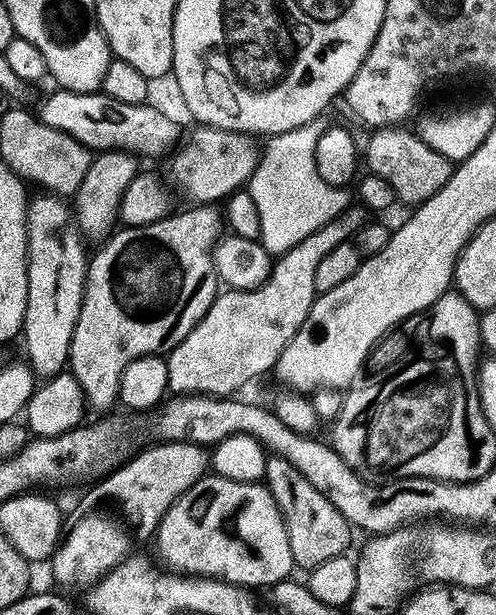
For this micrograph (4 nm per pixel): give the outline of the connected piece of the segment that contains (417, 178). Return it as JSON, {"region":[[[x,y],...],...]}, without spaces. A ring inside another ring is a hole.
{"region":[[[383,126],[372,131],[373,134],[366,142],[363,142],[363,162],[367,167],[368,173],[379,176],[383,180],[387,180],[387,184],[391,184],[393,189],[393,197],[398,203],[406,202],[409,208],[416,208],[421,203],[426,202],[431,196],[435,196],[435,192],[439,192],[439,188],[443,188],[443,184],[447,184],[449,177],[453,175],[455,169],[454,163],[448,158],[443,157],[439,152],[435,152],[435,148],[431,148],[421,138],[421,135],[412,129],[400,126]]]}

